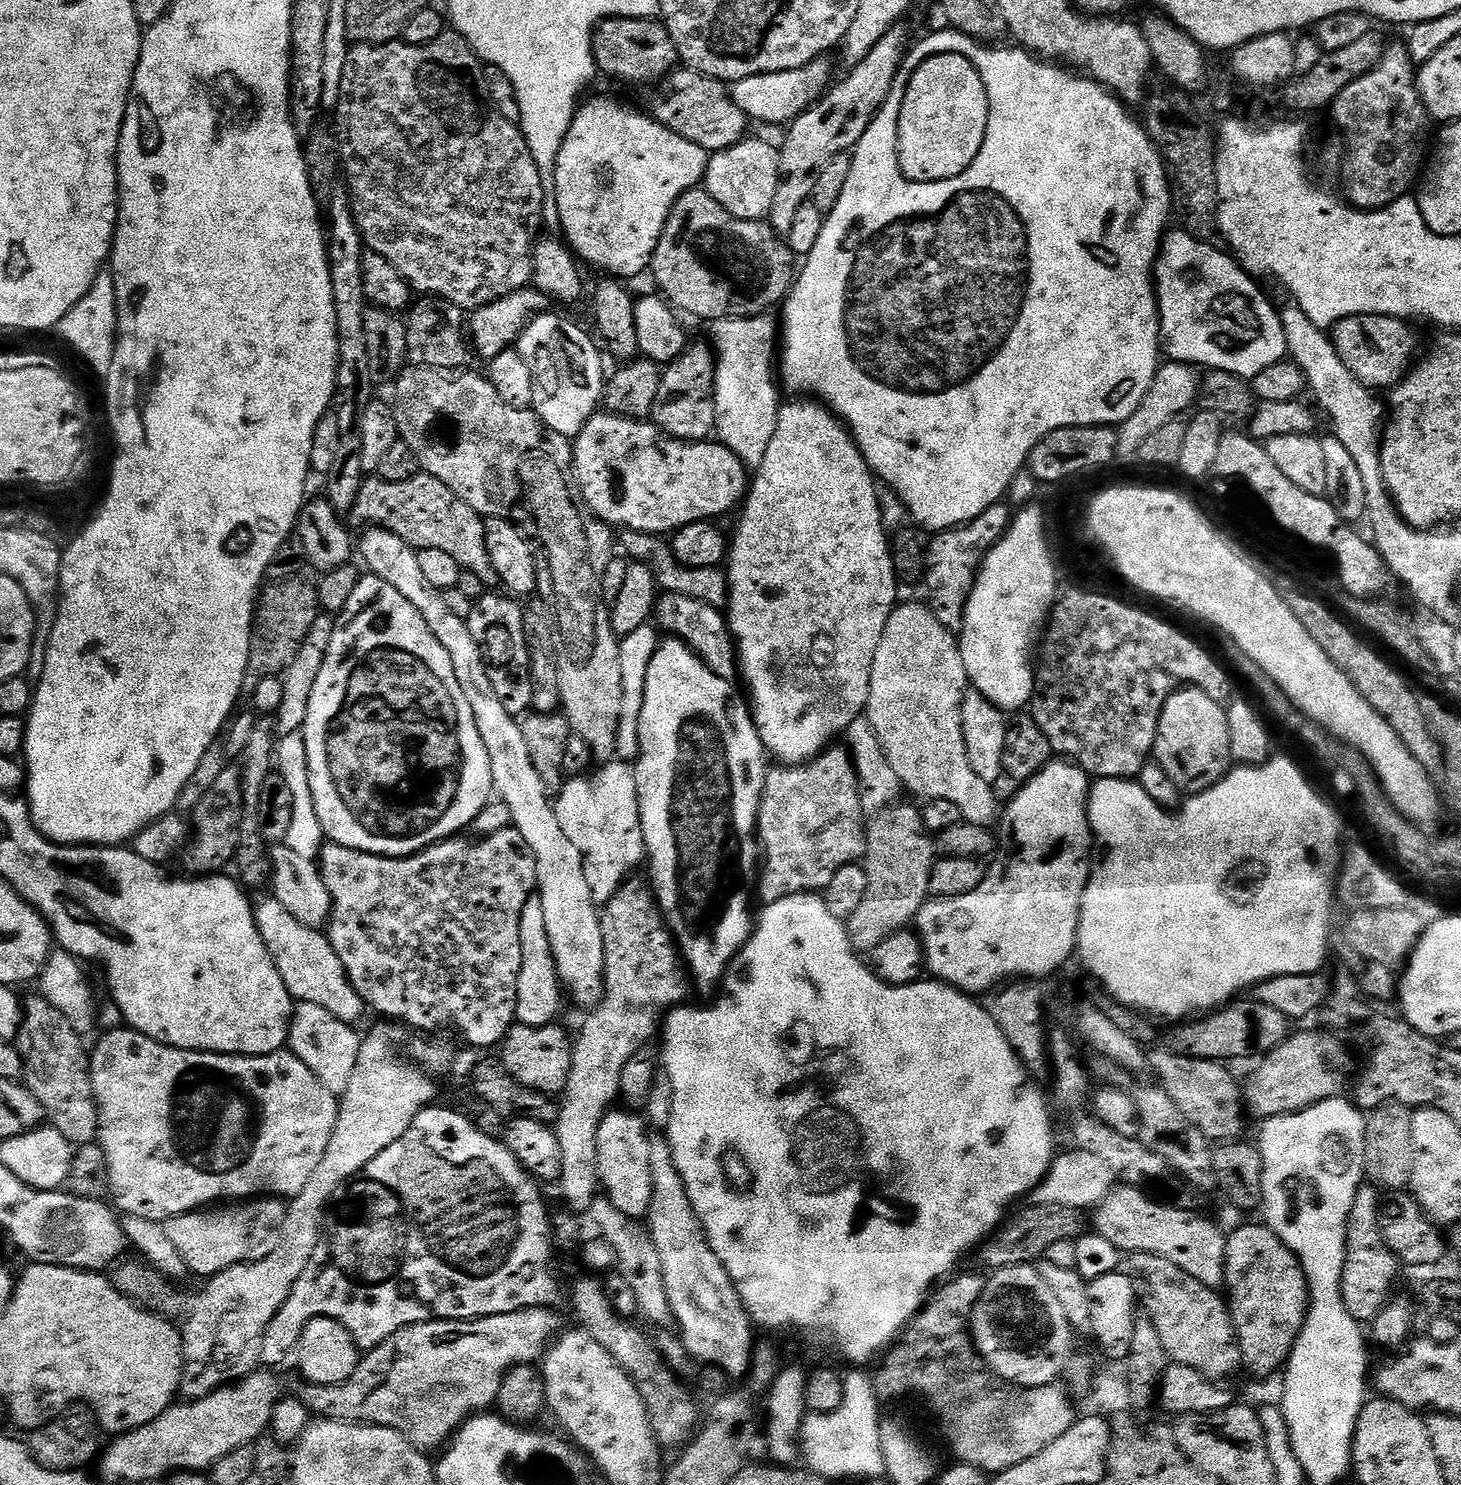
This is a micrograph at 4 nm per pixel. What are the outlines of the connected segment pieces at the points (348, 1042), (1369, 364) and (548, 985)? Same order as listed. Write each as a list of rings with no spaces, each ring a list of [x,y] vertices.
[[[297,1003],[292,1014],[292,1027],[288,1029],[288,1044],[292,1053],[314,1070],[318,1082],[322,1082],[326,1090],[342,1094],[346,1090],[346,1082],[350,1082],[354,1062],[358,1062],[362,1036],[356,1030],[353,1025],[334,1018],[330,1010],[322,1010],[322,1006]]]
[[[1347,316],[1332,325],[1330,335],[1333,346],[1338,350],[1338,358],[1346,362],[1346,370],[1350,370],[1350,374],[1354,374],[1358,382],[1373,390],[1391,390],[1396,387],[1399,380],[1404,379],[1412,371],[1417,359],[1416,336],[1408,324],[1411,323],[1407,319],[1398,316]]]
[[[534,894],[522,910],[522,970],[518,974],[518,998],[516,999],[517,1021],[526,1026],[546,1026],[557,1019],[560,1012],[562,985],[556,972],[550,938],[546,934],[546,914],[542,910],[539,895]]]

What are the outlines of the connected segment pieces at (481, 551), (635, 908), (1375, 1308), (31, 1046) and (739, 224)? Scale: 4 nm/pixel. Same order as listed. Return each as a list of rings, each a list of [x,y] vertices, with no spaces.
[[[419,474],[404,482],[365,479],[358,502],[354,502],[352,507],[350,520],[353,525],[388,528],[398,534],[402,542],[417,550],[442,550],[450,554],[450,558],[454,558],[463,571],[478,574],[485,586],[497,583],[496,570],[486,550],[485,517],[479,516],[470,505],[462,502],[462,498],[458,498],[458,494],[454,494],[446,482],[438,482],[438,478]]]
[[[635,878],[625,880],[620,891],[610,898],[608,904],[603,905],[600,925],[604,947],[604,997],[585,1015],[588,1017],[580,1033],[575,1033],[570,1078],[559,1101],[560,1116],[554,1125],[558,1146],[562,1146],[562,1174],[558,1189],[564,1195],[565,1202],[573,1208],[569,1209],[576,1214],[587,1213],[596,1203],[602,1188],[598,1170],[598,1126],[602,1126],[605,1116],[615,1105],[612,1103],[617,1103],[622,1069],[641,1048],[649,1047],[655,1036],[657,1039],[662,1018],[667,1017],[671,1009],[681,1007],[687,1001],[684,999],[688,996],[688,984],[690,988],[686,965],[664,921],[664,913],[656,902],[655,891],[645,881],[644,884]]]
[[[1361,1186],[1357,1190],[1348,1220],[1348,1253],[1345,1256],[1341,1290],[1346,1308],[1359,1322],[1370,1322],[1389,1303],[1393,1295],[1391,1292],[1392,1283],[1396,1280],[1396,1268],[1398,1269],[1396,1256],[1384,1240],[1379,1194],[1381,1195],[1375,1187]]]
[[[33,994],[29,1000],[25,999],[22,1004],[20,1029],[14,1043],[24,1063],[23,1083],[32,1091],[34,1098],[38,1098],[38,1102],[44,1108],[47,1123],[55,1127],[73,1146],[93,1143],[100,1131],[100,1123],[96,1095],[92,1089],[90,1052],[87,1047],[84,1049],[85,1041],[74,1030],[74,1026],[66,1022],[62,1010],[50,1006],[50,1002],[46,1002],[46,998],[39,994]]]
[[[697,186],[691,188],[686,194],[682,194],[682,198],[678,198],[678,202],[672,208],[670,218],[664,227],[662,238],[658,242],[658,246],[652,255],[652,263],[650,265],[650,276],[656,279],[659,291],[665,300],[672,305],[673,308],[681,313],[689,312],[692,316],[697,316],[700,320],[708,320],[707,322],[715,322],[718,320],[737,320],[738,318],[746,318],[747,316],[758,316],[772,310],[772,307],[779,305],[781,301],[791,292],[794,281],[798,276],[798,260],[792,254],[792,247],[787,239],[781,233],[775,232],[771,223],[762,220],[743,220],[742,218],[734,218],[734,214],[730,214],[722,206],[718,206],[718,202],[714,202],[714,198],[703,187]]]

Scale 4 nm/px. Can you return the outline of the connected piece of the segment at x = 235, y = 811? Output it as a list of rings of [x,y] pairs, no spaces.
[[[226,766],[222,774],[214,782],[212,789],[206,793],[206,798],[198,802],[190,816],[190,842],[184,851],[179,853],[178,864],[185,868],[192,878],[215,876],[223,873],[224,868],[233,863],[240,841],[240,827],[244,817],[244,795],[240,781],[240,769],[236,766]]]

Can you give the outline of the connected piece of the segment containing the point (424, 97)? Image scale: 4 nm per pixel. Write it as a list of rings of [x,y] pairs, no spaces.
[[[445,34],[432,44],[393,42],[349,47],[342,75],[340,101],[334,117],[342,176],[348,179],[346,191],[352,197],[354,218],[367,251],[382,254],[382,258],[398,269],[417,293],[441,296],[443,300],[454,302],[454,306],[465,310],[475,310],[490,302],[498,302],[532,284],[532,252],[536,249],[538,239],[536,231],[541,231],[544,218],[542,178],[538,174],[538,166],[534,166],[534,154],[530,154],[530,146],[526,146],[524,133],[517,125],[502,118],[502,114],[493,106],[486,86],[485,65],[463,36]]]

